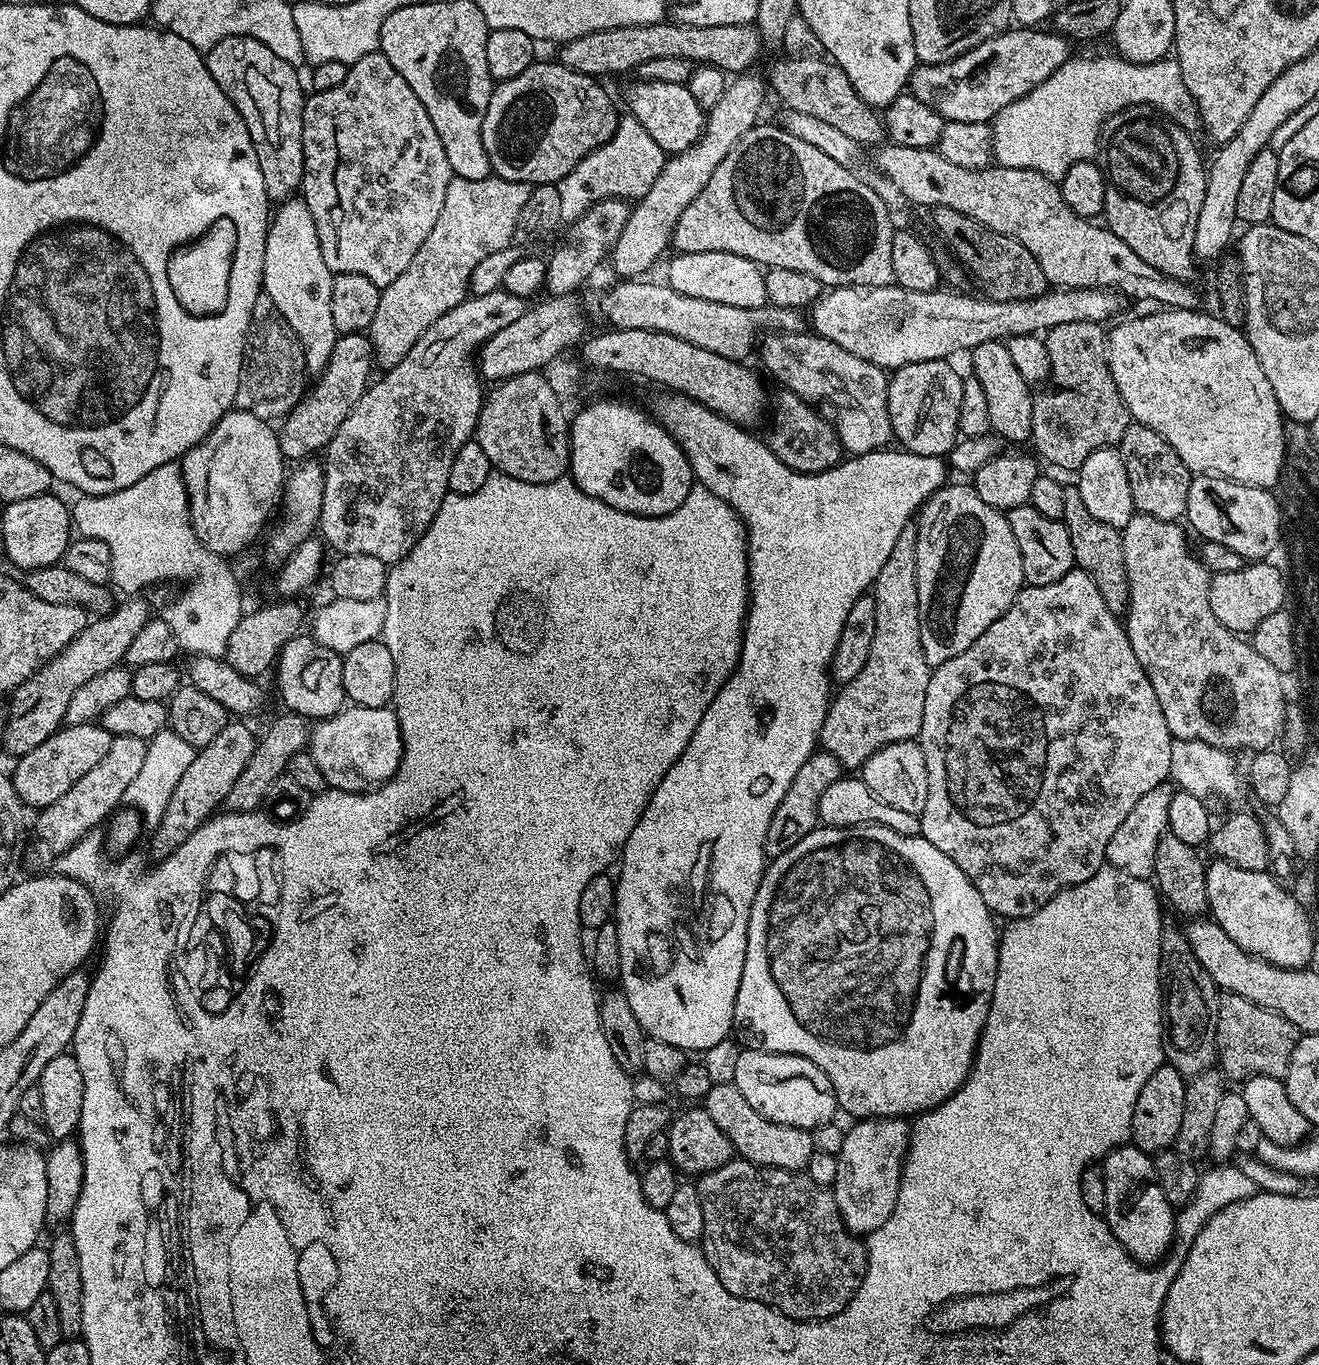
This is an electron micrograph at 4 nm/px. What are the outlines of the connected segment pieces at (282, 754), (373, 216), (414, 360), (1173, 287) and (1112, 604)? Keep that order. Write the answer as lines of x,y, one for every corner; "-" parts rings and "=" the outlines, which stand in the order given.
283,714
268,728
268,733
256,741
256,749
242,774
238,774
238,782
234,782
234,790
226,794
224,804
230,812
254,812
267,801
270,786
278,782
278,778
288,770
290,758
294,754
305,751
310,744
310,721
307,716
=
371,52
348,65
345,80
334,86
334,90
312,92
305,99
302,154
302,199
310,214
314,214
326,266
334,274
362,274
362,278
370,278
374,286
384,289
410,266
414,254
418,254
418,246
434,230
434,222
442,214
442,202
446,202
446,186
450,186
454,175
442,138
438,138
438,130
434,130
434,122
426,114
426,106
418,102
418,94
410,90
406,78
390,66
383,52
=
503,290
482,294
481,296
469,295
461,304
454,306
454,310
446,310
446,314
442,314
442,318
438,318
438,322
434,322
430,326
430,330
426,330
426,334
422,334
422,338
418,338
418,342
414,342
414,346
410,346
410,354
406,354
406,358
402,358
402,362
398,362
392,368
387,369
380,381
377,379
375,382
369,383
368,388
362,394
362,398
358,398
354,410
350,410
346,422
342,422
342,426
338,426
338,434
334,434
334,438
328,444
322,456
324,489
322,490
322,510
320,511
318,532
323,543
331,551
333,548
336,554
346,556
370,554
370,558
382,558
382,562
389,566
396,564
410,554
410,550
416,545
418,538
422,538
422,534
431,526
445,496
449,495
450,466
454,466
454,458
458,454
458,450
462,450
462,446
467,440
473,439
476,430
482,403
482,392
480,396
482,377
474,357
479,353
485,342
494,338
494,334
498,334
498,330
503,330
505,326
510,326
510,322
522,318
525,310
525,297
515,296
=
891,142
885,143
879,149
880,153
876,156
877,173
881,173
886,179
894,182
894,186
898,188
903,199
909,204
925,204
928,210
937,206
946,206
950,210
958,210
962,214
966,214
970,218
974,218
974,222
982,222
982,226
990,226
990,230
998,230
998,234
1006,234
1010,238
1014,238
1018,242
1022,242
1022,246
1026,246
1026,250
1030,250
1030,254
1034,254
1034,258
1038,258
1038,266
1042,266
1042,274
1046,274
1049,285
1055,286
1057,289
1066,288
1110,288
1120,293
1121,297
1132,300
1157,300
1157,305
1164,308
1177,308
1178,310
1197,311
1201,307
1200,296
1192,289
1191,283
1183,280
1175,280
1166,274
1162,274
1162,270
1154,270
1154,266
1150,266
1150,262
1142,262
1142,258
1138,258
1138,254
1134,254
1134,250
1130,250
1130,246
1126,246
1126,242
1122,242
1122,238
1118,238
1118,234
1114,234
1107,226
1101,226
1099,223
1093,222
1091,219
1074,214
1074,210
1070,210
1070,206
1066,206
1066,198
1062,198
1060,186
1057,181
1050,179
1048,176
1042,175
1037,168
1002,168
999,166
989,166
986,168
963,168
962,166
954,166
954,162
950,162
946,158
942,158
942,154
935,148
915,148
914,146
898,146
=
1074,486
1065,487
1066,510
1064,525
1070,534
1070,546
1074,546
1075,567
1094,578
1094,586
1098,586
1098,594
1102,594
1102,602
1110,611
1124,614
1128,611
1128,579
1126,578
1126,558
1124,557
1124,538
1121,529
1106,526
1106,522
1098,522
1090,510
1086,510
1080,497
1080,491

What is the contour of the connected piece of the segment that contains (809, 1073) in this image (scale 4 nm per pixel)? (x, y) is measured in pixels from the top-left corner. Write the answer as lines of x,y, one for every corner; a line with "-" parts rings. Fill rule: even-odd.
745,1047
738,1054
734,1078
738,1094
771,1124
817,1130
838,1116
834,1086
830,1078
814,1062
801,1056
781,1052
764,1052
761,1048

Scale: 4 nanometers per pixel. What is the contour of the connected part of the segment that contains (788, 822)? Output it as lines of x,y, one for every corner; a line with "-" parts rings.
817,750
810,758
806,758
806,762
802,762
802,767
799,768
798,774
794,774
794,782
790,782
778,810
774,810
774,818
770,818
770,830
766,830
764,841
765,857
775,858
786,854
790,846
802,842
806,834
816,829
820,819
818,802
822,798
822,793
826,786
834,786
834,782
841,779
841,776
840,764
826,751

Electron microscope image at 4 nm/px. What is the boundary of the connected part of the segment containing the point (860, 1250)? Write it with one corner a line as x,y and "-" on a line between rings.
733,1158
730,1162
726,1162
726,1166
713,1172
705,1172
699,1177
698,1187
702,1198
702,1218
704,1219
702,1251
714,1274
718,1274
722,1286
726,1286
730,1294
741,1296
744,1300
762,1302
767,1308
772,1308
791,1320
829,1320
832,1316
837,1316
852,1301
852,1296
860,1288
862,1278
868,1269
868,1249
865,1241
849,1232
848,1227
844,1225
836,1205
836,1197
829,1189
818,1186
804,1172
791,1172
763,1164
751,1164
746,1158

